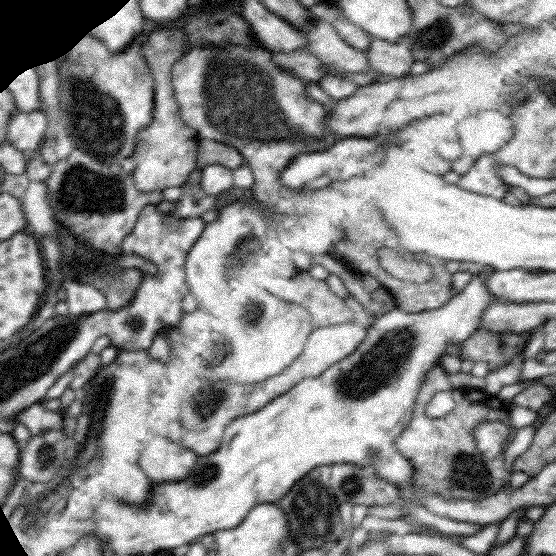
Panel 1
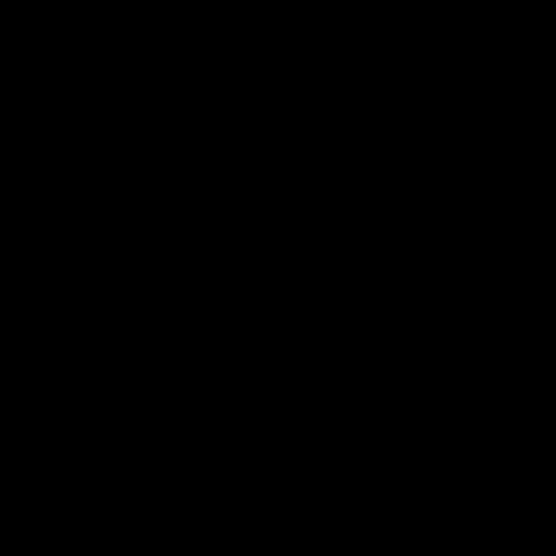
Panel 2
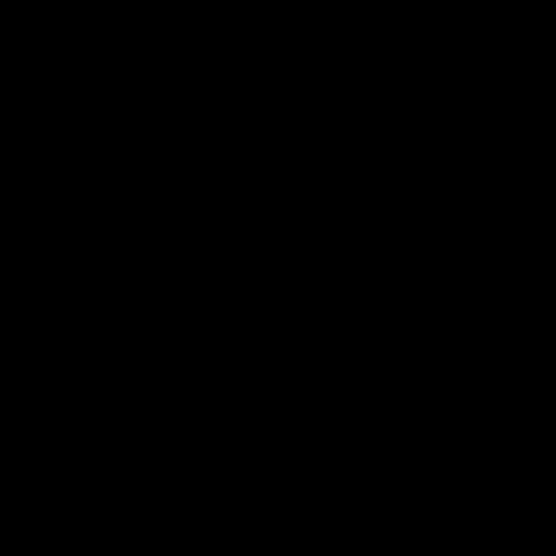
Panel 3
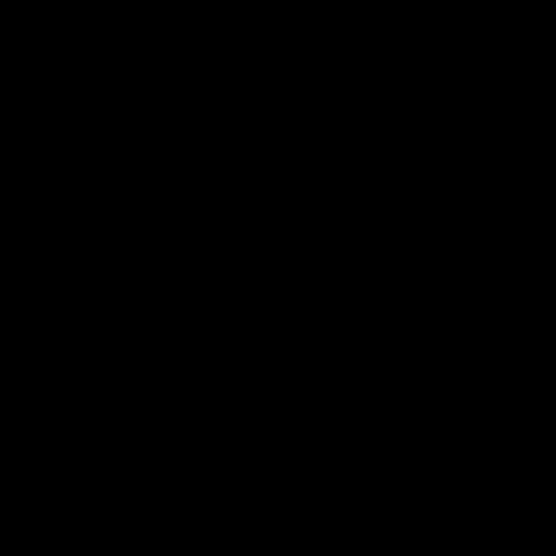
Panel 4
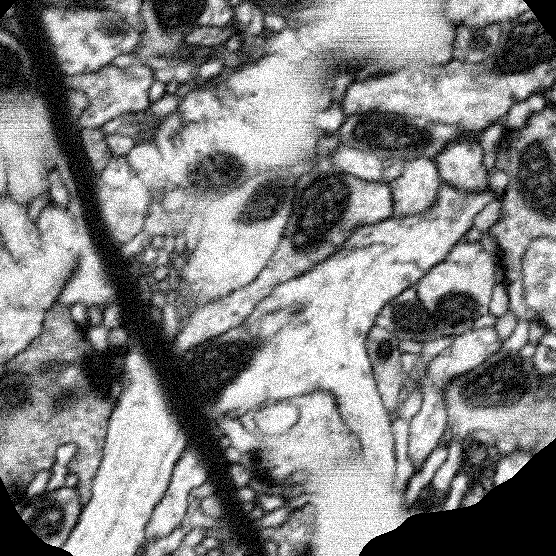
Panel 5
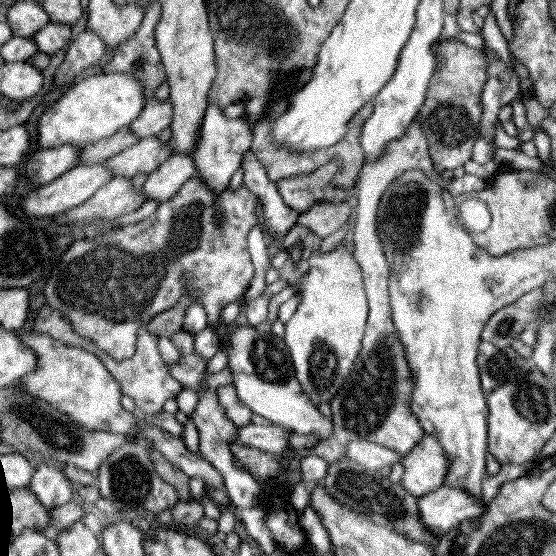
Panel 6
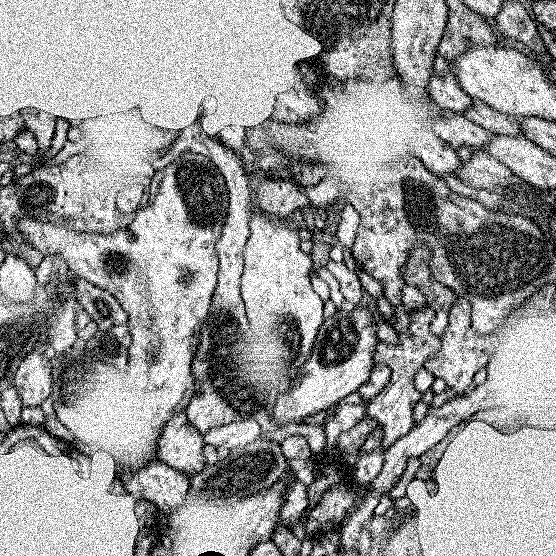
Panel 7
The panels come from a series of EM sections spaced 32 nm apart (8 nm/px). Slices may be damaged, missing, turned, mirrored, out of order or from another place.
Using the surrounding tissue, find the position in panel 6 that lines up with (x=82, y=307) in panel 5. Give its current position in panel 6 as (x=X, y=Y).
(x=229, y=116)

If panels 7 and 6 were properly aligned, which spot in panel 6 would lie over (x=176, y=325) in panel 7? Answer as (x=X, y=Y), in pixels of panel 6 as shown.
(x=431, y=344)

